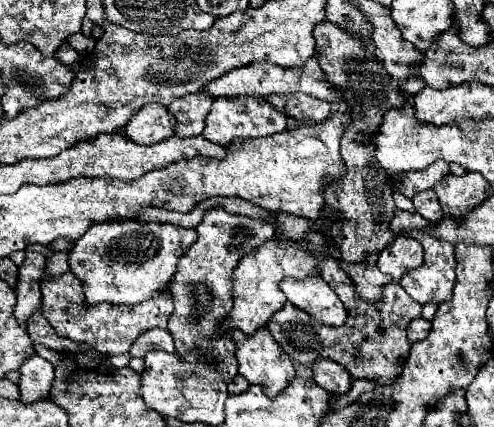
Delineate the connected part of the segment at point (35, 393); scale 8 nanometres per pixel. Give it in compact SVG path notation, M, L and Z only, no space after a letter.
M33 353L33 357L29 357L29 361L25 361L25 365L21 365L19 369L19 401L21 403L33 403L39 399L49 397L49 389L53 383L53 365L39 357L37 353Z

